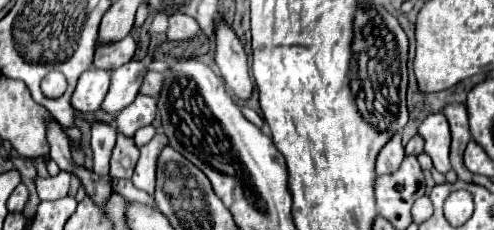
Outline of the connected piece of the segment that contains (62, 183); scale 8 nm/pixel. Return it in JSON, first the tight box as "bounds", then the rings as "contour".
{"bounds":[33,172,71,200],"contour":[[[59,172],[55,178],[51,178],[51,176],[47,176],[47,178],[35,176],[33,182],[37,186],[37,194],[39,194],[41,200],[57,200],[57,198],[67,196],[69,180],[71,180],[71,176],[67,172]]]}

